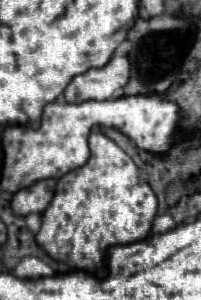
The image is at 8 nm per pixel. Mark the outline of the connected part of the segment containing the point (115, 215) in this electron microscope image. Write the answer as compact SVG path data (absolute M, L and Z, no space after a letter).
M91 133L89 137L89 147L91 147L91 157L89 161L79 167L69 171L59 179L57 193L51 201L51 205L45 209L43 219L41 219L41 229L35 235L37 243L45 249L49 257L55 261L67 263L71 269L87 271L95 275L97 279L105 277L107 273L107 251L115 245L125 245L125 243L137 243L149 237L153 219L157 215L157 195L153 189L139 179L139 169L131 161L129 155L125 155L115 141L101 133Z

